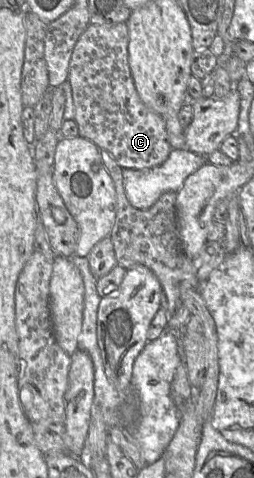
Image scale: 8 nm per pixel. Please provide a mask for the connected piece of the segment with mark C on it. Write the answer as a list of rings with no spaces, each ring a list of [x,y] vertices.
[[[127,23],[89,24],[78,39],[69,64],[68,80],[79,136],[108,151],[122,169],[162,165],[172,150],[164,119],[141,101],[128,62]]]

